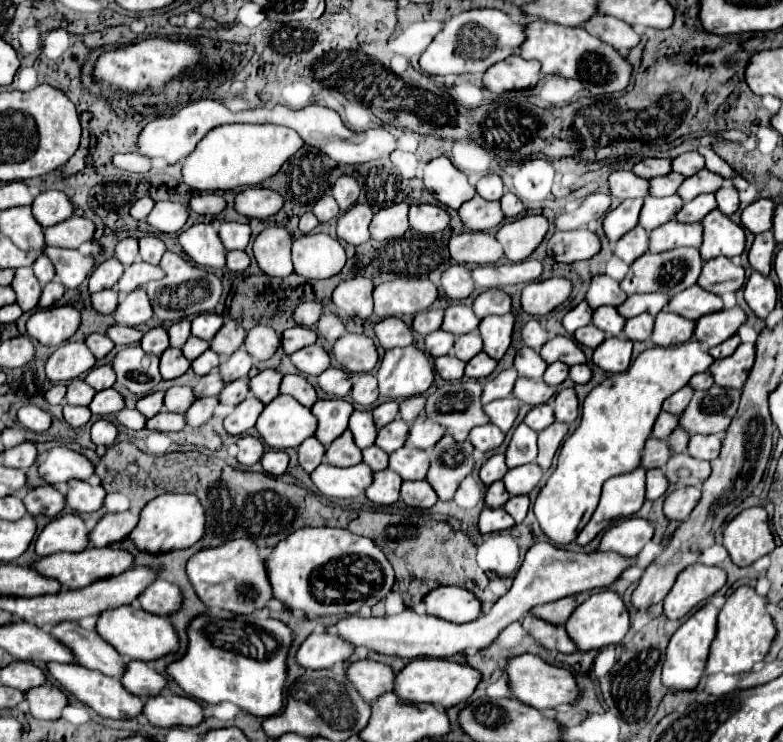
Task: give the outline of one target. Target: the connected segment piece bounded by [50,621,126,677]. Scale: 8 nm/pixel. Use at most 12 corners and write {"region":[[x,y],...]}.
{"region":[[58,623],[50,635],[76,663],[120,677],[124,661],[96,631]]}

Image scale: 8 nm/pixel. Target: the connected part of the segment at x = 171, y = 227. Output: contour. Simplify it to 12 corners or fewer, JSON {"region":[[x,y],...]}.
{"region":[[158,201],[146,223],[162,233],[176,233],[188,219],[180,203]]}

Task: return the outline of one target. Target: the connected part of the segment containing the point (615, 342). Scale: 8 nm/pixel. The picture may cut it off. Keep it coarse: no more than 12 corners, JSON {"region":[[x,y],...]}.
{"region":[[606,337],[592,361],[608,373],[628,369],[632,341]]}

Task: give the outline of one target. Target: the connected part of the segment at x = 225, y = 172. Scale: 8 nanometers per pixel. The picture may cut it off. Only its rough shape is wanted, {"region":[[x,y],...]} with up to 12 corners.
{"region":[[220,125],[186,157],[196,191],[258,185],[304,141],[280,125]]}

